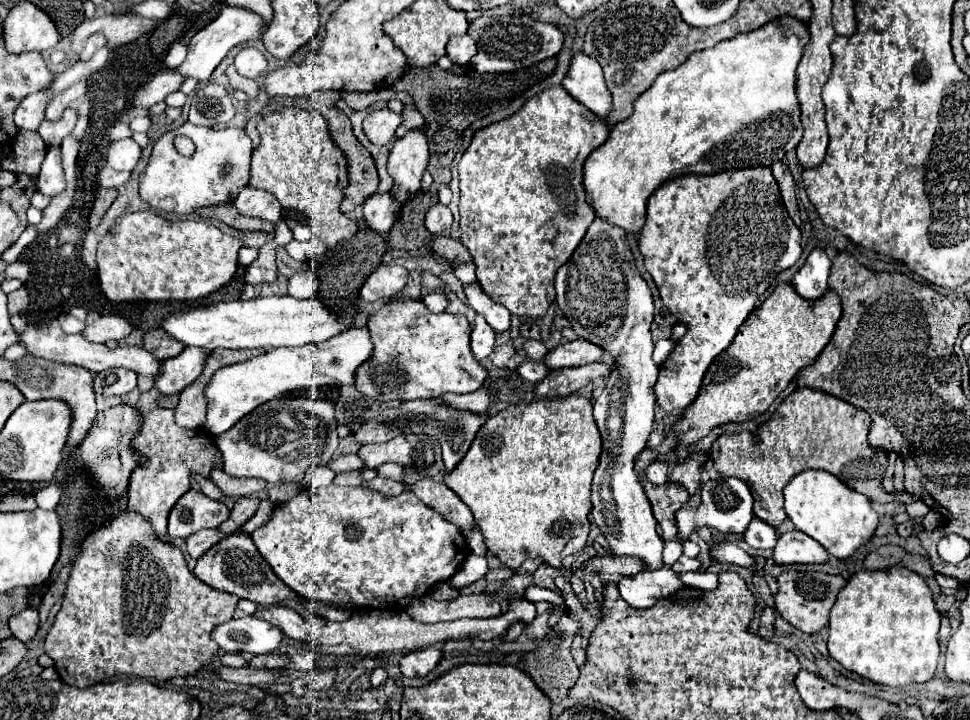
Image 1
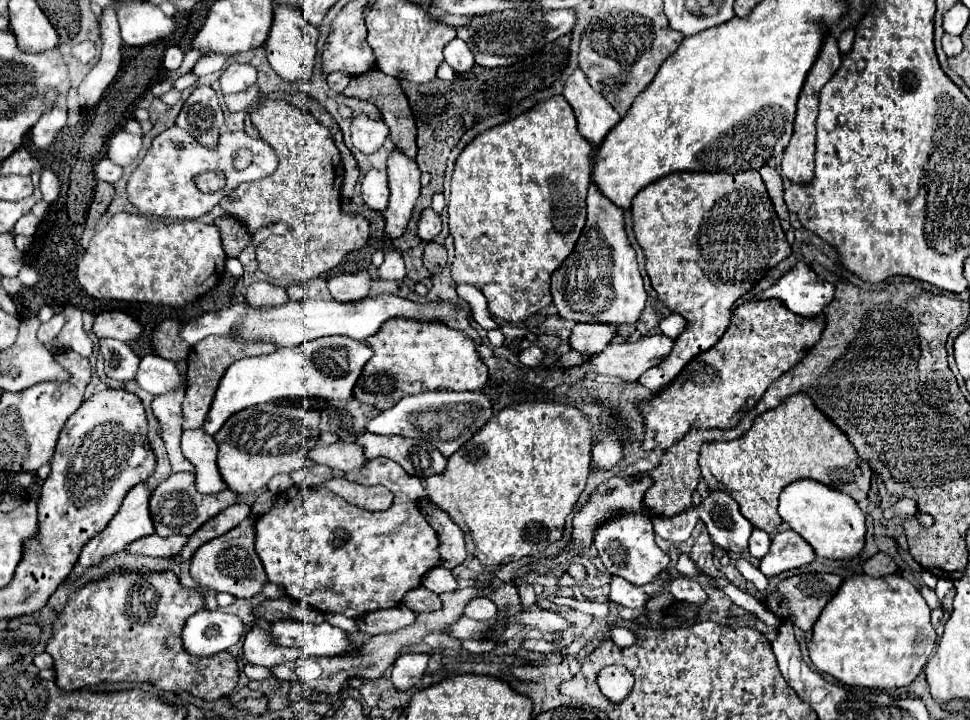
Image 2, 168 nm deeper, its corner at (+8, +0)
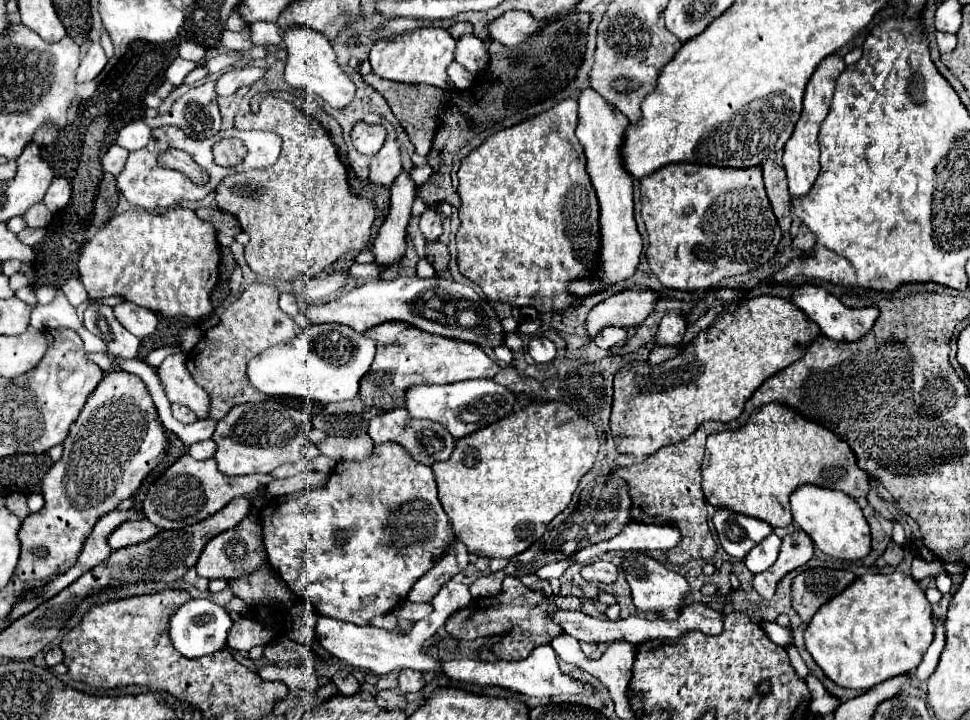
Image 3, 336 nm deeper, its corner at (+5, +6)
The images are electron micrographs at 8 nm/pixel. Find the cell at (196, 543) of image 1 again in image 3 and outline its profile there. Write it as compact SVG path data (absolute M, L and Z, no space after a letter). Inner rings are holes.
M146 518L138 520L138 522L126 522L124 526L118 526L118 530L114 530L114 534L108 538L108 544L110 544L110 548L118 550L118 548L146 542L146 540L158 536L158 532L162 532L162 530Z

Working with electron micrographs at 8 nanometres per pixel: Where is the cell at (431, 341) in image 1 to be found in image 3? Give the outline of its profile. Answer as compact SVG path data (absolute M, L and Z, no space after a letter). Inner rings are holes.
M384 322L366 330L366 336L376 344L376 358L360 382L360 400L366 406L380 410L402 408L404 392L416 384L452 384L474 378L494 378L500 370L498 364L476 344L442 338L424 330L418 330L406 322Z

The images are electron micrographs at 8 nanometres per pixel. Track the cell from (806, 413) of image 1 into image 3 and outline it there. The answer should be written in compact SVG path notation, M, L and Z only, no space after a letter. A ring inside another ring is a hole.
M770 402L754 410L740 430L708 436L702 480L704 496L712 506L728 506L734 512L764 520L772 528L792 524L788 498L802 484L840 490L852 498L868 494L868 472L858 468L850 446L834 432L806 420L780 402Z

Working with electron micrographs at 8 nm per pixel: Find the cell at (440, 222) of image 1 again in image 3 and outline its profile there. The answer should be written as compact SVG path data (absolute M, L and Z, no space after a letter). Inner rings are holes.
M426 208L420 216L420 230L426 240L438 240L438 236L442 234L442 216L434 208Z

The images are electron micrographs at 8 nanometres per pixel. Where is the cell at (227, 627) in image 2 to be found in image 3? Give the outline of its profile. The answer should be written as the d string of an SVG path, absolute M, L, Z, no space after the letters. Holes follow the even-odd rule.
M190 600L172 616L170 640L172 640L172 646L186 658L200 658L226 648L230 626L232 626L232 618L222 606L210 600Z

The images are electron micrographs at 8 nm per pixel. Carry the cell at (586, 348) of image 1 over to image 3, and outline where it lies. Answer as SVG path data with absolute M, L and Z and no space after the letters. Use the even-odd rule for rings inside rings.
M634 286L612 294L610 298L602 300L588 312L586 318L588 338L596 338L598 332L606 326L630 328L640 324L646 316L650 316L656 302L658 302L656 292L644 286Z

